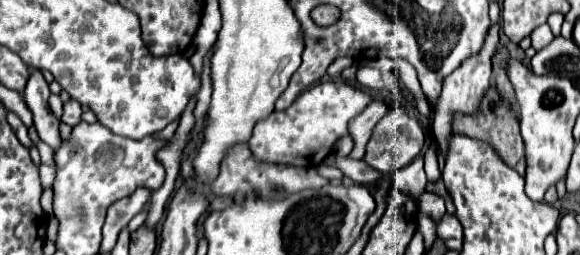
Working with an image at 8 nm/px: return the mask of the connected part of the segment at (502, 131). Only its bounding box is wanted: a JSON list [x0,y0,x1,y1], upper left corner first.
[452,83,526,175]

